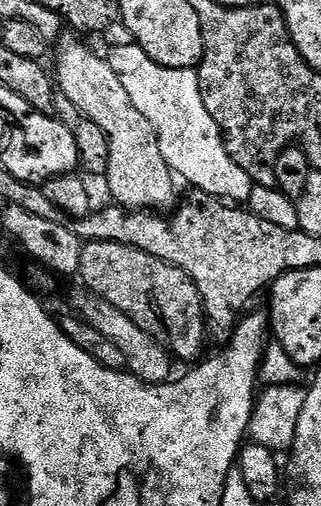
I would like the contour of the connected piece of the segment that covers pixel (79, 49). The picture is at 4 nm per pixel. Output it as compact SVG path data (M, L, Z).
M65 37L60 43L58 64L54 76L58 90L66 95L80 112L98 124L109 140L109 166L107 178L112 201L125 210L168 212L177 205L177 179L159 147L159 137L145 116L134 108L129 93L108 60L98 56L90 47Z

